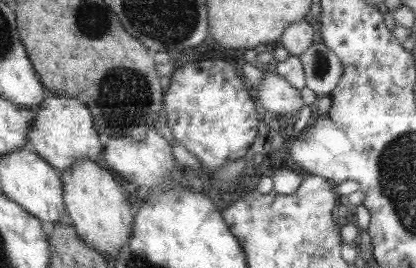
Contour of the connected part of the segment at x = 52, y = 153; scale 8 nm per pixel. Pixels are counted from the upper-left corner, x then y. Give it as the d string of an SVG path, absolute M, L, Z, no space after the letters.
M46 90L45 102L36 112L36 121L29 132L30 148L61 174L73 169L80 159L90 159L97 163L101 161L105 143L101 142L91 109L83 101Z

